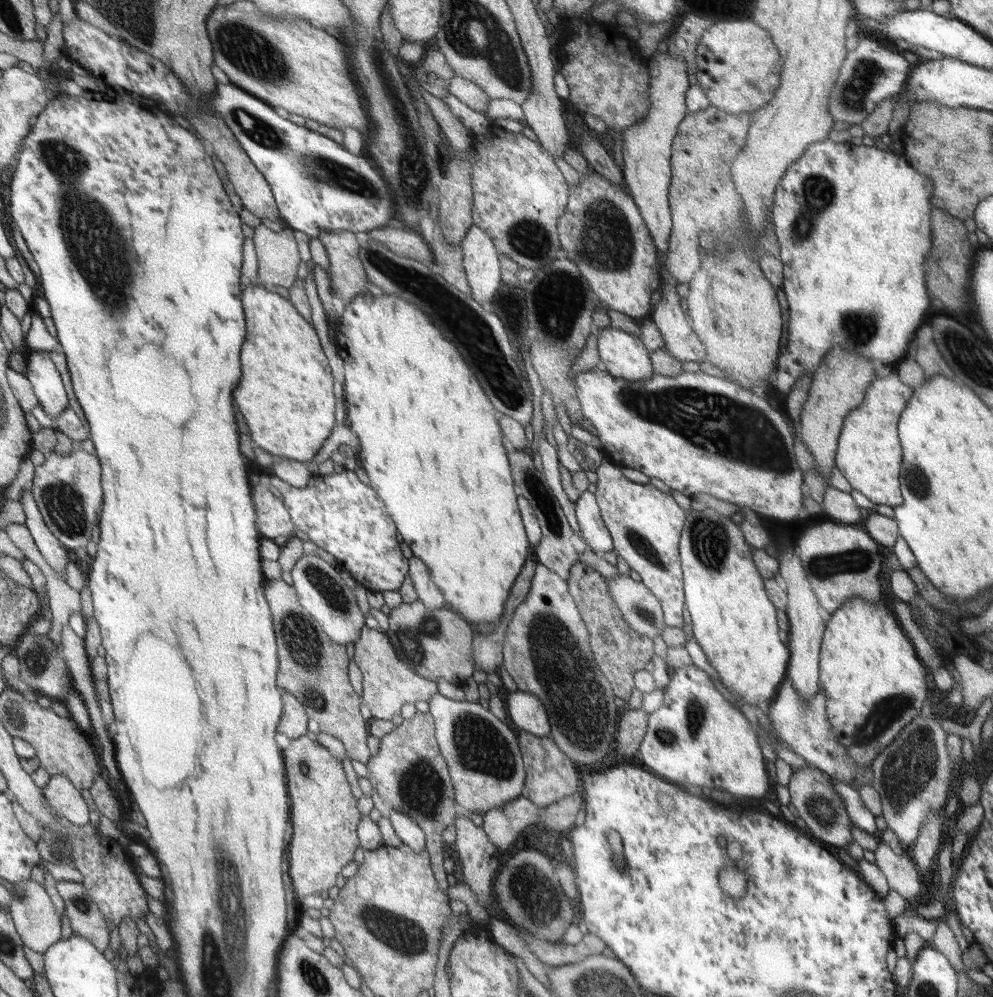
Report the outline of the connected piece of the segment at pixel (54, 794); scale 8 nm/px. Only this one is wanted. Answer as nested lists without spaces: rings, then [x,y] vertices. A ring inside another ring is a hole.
[[[55,775],[43,788],[43,795],[65,818],[73,824],[86,825],[91,822],[89,806],[79,788],[69,780],[68,776]]]

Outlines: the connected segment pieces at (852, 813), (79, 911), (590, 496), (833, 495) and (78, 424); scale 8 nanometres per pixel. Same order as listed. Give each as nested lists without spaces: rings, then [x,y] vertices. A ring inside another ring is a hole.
[[[830,778],[836,793],[841,797],[845,810],[851,819],[853,826],[860,828],[863,832],[872,835],[875,832],[875,820],[873,814],[861,803],[857,790],[853,790],[843,782]]]
[[[59,881],[57,888],[65,900],[66,914],[73,933],[84,936],[101,952],[105,952],[111,942],[111,931],[106,916],[89,890],[83,883],[73,881]]]
[[[587,490],[581,491],[574,505],[579,532],[581,532],[581,539],[586,547],[599,556],[604,552],[611,551],[611,534],[600,516],[600,507],[596,503],[595,494]]]
[[[827,484],[822,497],[822,510],[825,514],[831,516],[828,519],[834,522],[853,524],[861,518],[859,507],[855,505],[849,493],[845,493]]]
[[[40,405],[33,408],[33,415],[38,419],[37,426],[49,428],[49,430],[60,431],[76,444],[87,438],[91,439],[91,430],[89,430],[89,426],[85,427],[79,415],[71,408],[63,412],[61,418],[57,420],[49,418]]]

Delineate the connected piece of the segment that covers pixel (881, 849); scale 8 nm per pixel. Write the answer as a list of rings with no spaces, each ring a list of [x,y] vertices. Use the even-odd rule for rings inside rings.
[[[880,843],[873,851],[874,864],[881,870],[889,889],[903,899],[911,899],[921,888],[921,873],[911,858],[895,854],[886,844]]]

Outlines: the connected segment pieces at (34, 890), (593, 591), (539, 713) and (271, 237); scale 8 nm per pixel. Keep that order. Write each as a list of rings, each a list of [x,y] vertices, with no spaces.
[[[35,880],[21,881],[21,884],[13,886],[13,903],[11,914],[16,924],[18,933],[22,936],[25,946],[35,952],[45,954],[49,948],[63,939],[61,934],[61,914],[53,904],[52,896]]]
[[[577,562],[568,573],[566,583],[588,629],[591,651],[596,664],[604,678],[611,682],[613,692],[616,693],[620,703],[625,702],[634,689],[633,675],[637,670],[645,668],[645,664],[651,660],[651,654],[654,654],[651,639],[639,636],[629,628],[627,621],[620,616],[619,608],[616,607],[615,600],[612,600],[611,593],[608,592],[607,581],[596,572],[596,569]]]
[[[509,691],[505,696],[505,706],[509,716],[507,720],[519,730],[536,737],[549,734],[548,713],[539,697],[533,696],[532,693]]]
[[[261,223],[253,229],[253,237],[257,261],[257,274],[262,284],[274,284],[288,289],[297,279],[297,264],[301,262],[297,253],[297,244],[293,239],[293,229],[283,225],[279,232],[273,232]]]

